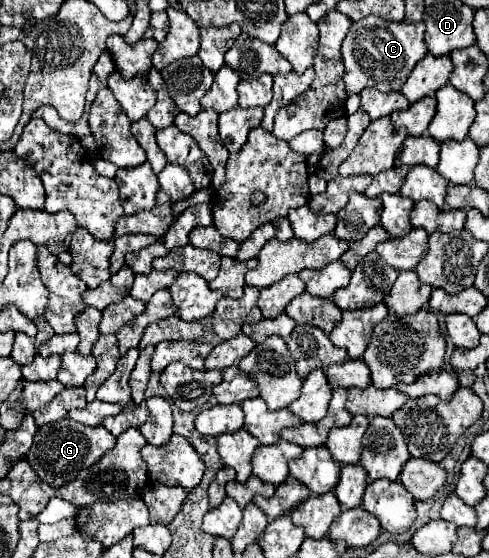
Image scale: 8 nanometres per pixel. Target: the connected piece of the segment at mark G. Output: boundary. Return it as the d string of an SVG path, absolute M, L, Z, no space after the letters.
M66 417L54 423L42 425L38 429L34 437L34 445L30 447L30 453L26 455L26 459L42 481L46 481L50 487L62 487L64 483L72 481L82 469L88 469L94 463L98 463L114 447L114 443L116 443L116 437L110 431L106 431L102 425L88 427Z

